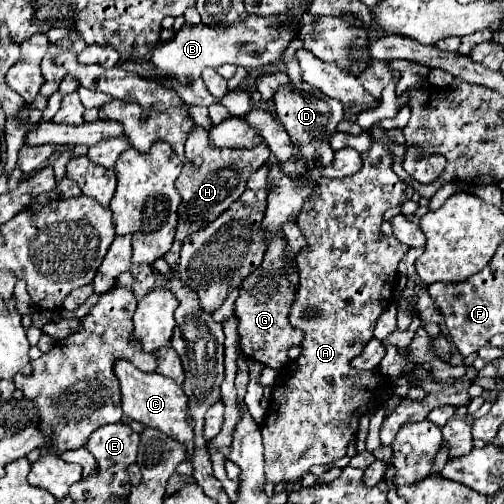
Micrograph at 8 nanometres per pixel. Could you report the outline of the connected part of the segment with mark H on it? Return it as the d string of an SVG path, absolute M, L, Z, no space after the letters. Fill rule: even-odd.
M194 128L186 140L186 154L194 154L202 158L202 164L196 166L194 160L188 160L182 166L182 172L176 180L176 188L182 196L178 206L178 224L176 224L176 240L184 240L192 232L200 230L202 226L210 224L216 216L220 216L232 202L240 198L246 188L246 180L252 172L266 164L270 158L270 150L266 144L258 144L250 150L236 150L236 148L214 148L208 142L208 132L204 128Z

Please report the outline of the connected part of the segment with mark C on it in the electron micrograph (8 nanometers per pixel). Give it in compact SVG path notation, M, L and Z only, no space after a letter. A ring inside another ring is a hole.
M116 360L114 362L114 374L120 380L120 388L122 388L122 410L124 410L124 414L136 422L142 422L144 426L158 428L160 432L172 436L178 442L184 442L188 448L188 458L190 458L192 450L194 450L194 446L192 446L194 432L186 424L188 398L186 398L182 386L172 382L172 378L160 376L156 372L152 372L152 374L142 372L128 360Z

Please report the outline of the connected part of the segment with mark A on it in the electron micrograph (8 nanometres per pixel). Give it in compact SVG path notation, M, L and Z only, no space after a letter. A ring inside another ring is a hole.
M374 142L372 148L364 154L364 166L360 172L340 180L324 178L320 182L318 200L308 202L302 210L298 226L306 236L308 244L300 250L296 258L300 272L300 288L296 294L296 302L290 310L290 324L304 330L304 342L300 344L300 356L296 360L290 360L288 366L280 370L278 376L292 376L288 378L288 390L276 390L260 428L264 438L268 482L280 484L300 480L310 472L312 466L328 464L346 456L348 444L358 434L360 416L370 412L370 406L374 412L378 406L384 404L384 396L394 392L394 380L390 380L380 366L376 366L376 370L356 370L350 366L350 360L364 350L364 346L374 334L378 316L392 302L394 286L398 282L398 264L408 252L408 246L398 242L394 236L380 234L384 212L392 206L400 206L402 202L410 200L412 194L412 186L408 186L394 174L390 152L380 142ZM308 308L316 308L318 316L312 320L306 318Z

